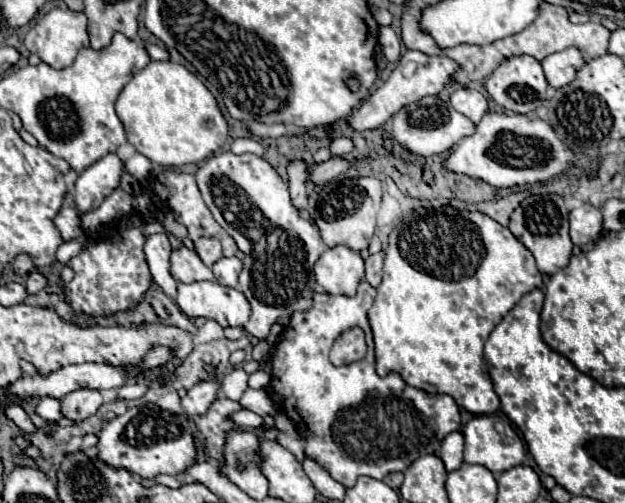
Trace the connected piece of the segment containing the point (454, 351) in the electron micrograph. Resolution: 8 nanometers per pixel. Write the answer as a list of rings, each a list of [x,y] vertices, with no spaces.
[[[454,207],[414,211],[412,215],[404,217],[404,221],[398,227],[394,227],[390,237],[388,237],[388,249],[386,249],[386,257],[384,257],[384,277],[382,277],[380,287],[378,287],[378,297],[368,311],[368,319],[370,319],[372,333],[374,333],[374,343],[376,343],[376,371],[380,375],[396,371],[412,387],[418,387],[418,389],[428,391],[428,393],[446,393],[462,409],[466,409],[472,415],[494,415],[494,413],[498,413],[500,399],[498,399],[498,395],[494,391],[494,385],[492,385],[492,379],[488,375],[488,365],[486,365],[486,359],[484,359],[484,341],[488,339],[490,331],[500,323],[502,315],[506,315],[520,301],[522,295],[526,295],[534,289],[540,289],[540,287],[542,287],[542,275],[540,275],[530,251],[526,251],[526,247],[522,247],[522,243],[518,243],[518,239],[514,239],[514,235],[510,235],[508,227],[496,223],[492,217],[488,217],[480,211],[468,211],[468,209],[458,211]]]

